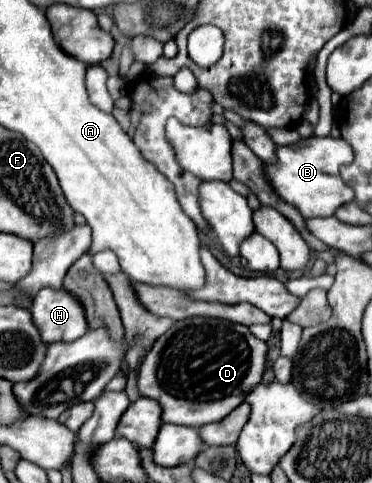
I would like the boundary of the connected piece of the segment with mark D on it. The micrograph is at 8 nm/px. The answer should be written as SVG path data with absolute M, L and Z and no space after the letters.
M185 318L175 322L169 332L159 336L145 356L141 364L141 372L137 378L137 390L145 398L153 398L161 404L161 420L169 424L181 424L181 426L203 426L215 420L225 418L233 408L237 408L249 390L261 382L263 370L265 370L265 354L267 344L263 340L257 340L247 326L217 320L217 318Z

